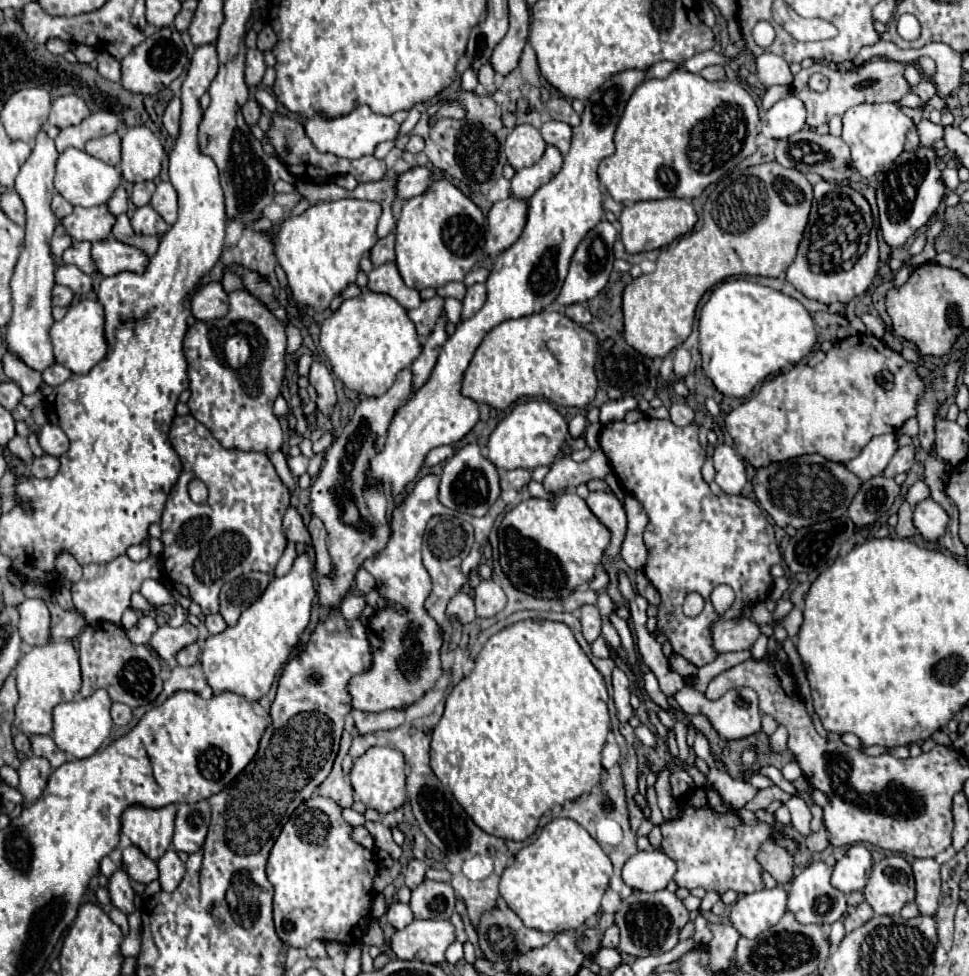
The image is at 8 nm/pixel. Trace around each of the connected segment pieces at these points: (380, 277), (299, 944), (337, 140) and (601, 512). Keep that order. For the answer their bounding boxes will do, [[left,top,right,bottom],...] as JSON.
[[367,262,421,310],[267,794,379,948],[303,106,399,160],[587,490,627,556]]

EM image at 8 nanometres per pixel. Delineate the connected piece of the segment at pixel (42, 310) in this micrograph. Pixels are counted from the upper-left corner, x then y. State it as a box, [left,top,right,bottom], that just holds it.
[7,130,57,372]

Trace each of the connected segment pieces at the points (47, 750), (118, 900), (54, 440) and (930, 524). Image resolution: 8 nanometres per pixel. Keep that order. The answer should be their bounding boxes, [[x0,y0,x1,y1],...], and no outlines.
[[31,736,67,770],[109,864,135,914],[39,422,69,458],[913,498,949,542]]

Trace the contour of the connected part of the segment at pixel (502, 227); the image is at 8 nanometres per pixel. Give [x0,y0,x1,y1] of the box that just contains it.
[485,196,527,256]

